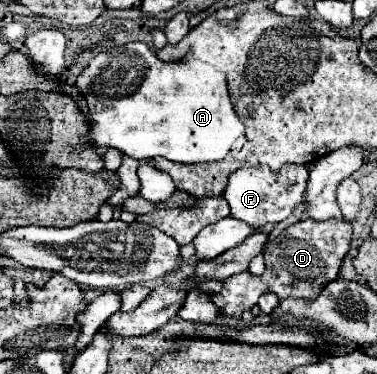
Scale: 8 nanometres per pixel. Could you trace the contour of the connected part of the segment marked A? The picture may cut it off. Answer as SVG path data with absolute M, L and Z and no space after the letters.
M128 43L96 55L84 73L76 79L78 89L88 101L92 119L88 141L100 147L114 147L124 155L144 161L154 157L166 157L176 163L202 163L222 161L234 141L244 133L244 125L238 119L226 85L226 75L212 65L198 61L188 53L180 61L160 61L146 43Z

